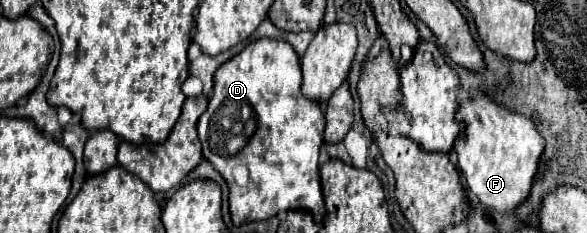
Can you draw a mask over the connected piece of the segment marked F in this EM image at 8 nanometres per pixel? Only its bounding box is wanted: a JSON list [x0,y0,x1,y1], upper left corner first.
[454,97,544,213]

